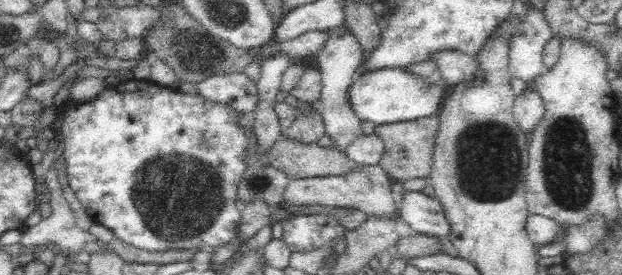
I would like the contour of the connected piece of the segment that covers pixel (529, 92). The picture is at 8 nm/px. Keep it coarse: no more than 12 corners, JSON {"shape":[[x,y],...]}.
{"shape":[[529,85],[513,104],[513,117],[527,136],[545,113],[535,86]]}

